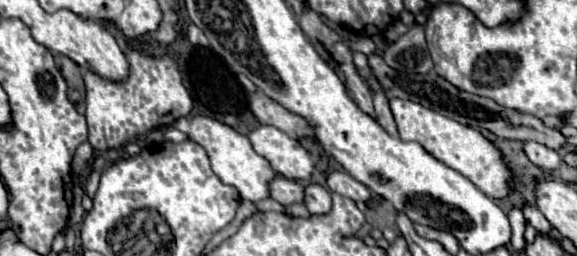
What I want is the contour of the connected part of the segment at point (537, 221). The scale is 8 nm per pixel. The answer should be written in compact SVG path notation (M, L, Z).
M524 205L524 207L522 207L522 213L524 213L526 221L528 221L538 233L548 235L548 231L552 229L552 225L548 223L548 219L546 219L534 205Z

